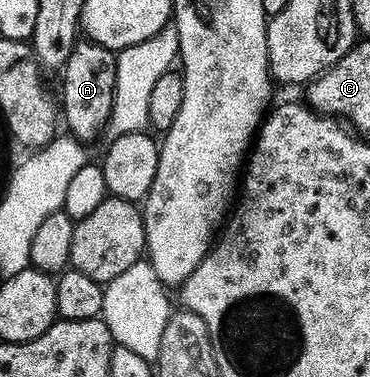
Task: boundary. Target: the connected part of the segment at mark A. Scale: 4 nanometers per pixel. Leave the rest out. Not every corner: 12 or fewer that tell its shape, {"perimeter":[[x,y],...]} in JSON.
{"perimeter":[[78,38],[60,72],[68,134],[109,126],[117,57]]}

